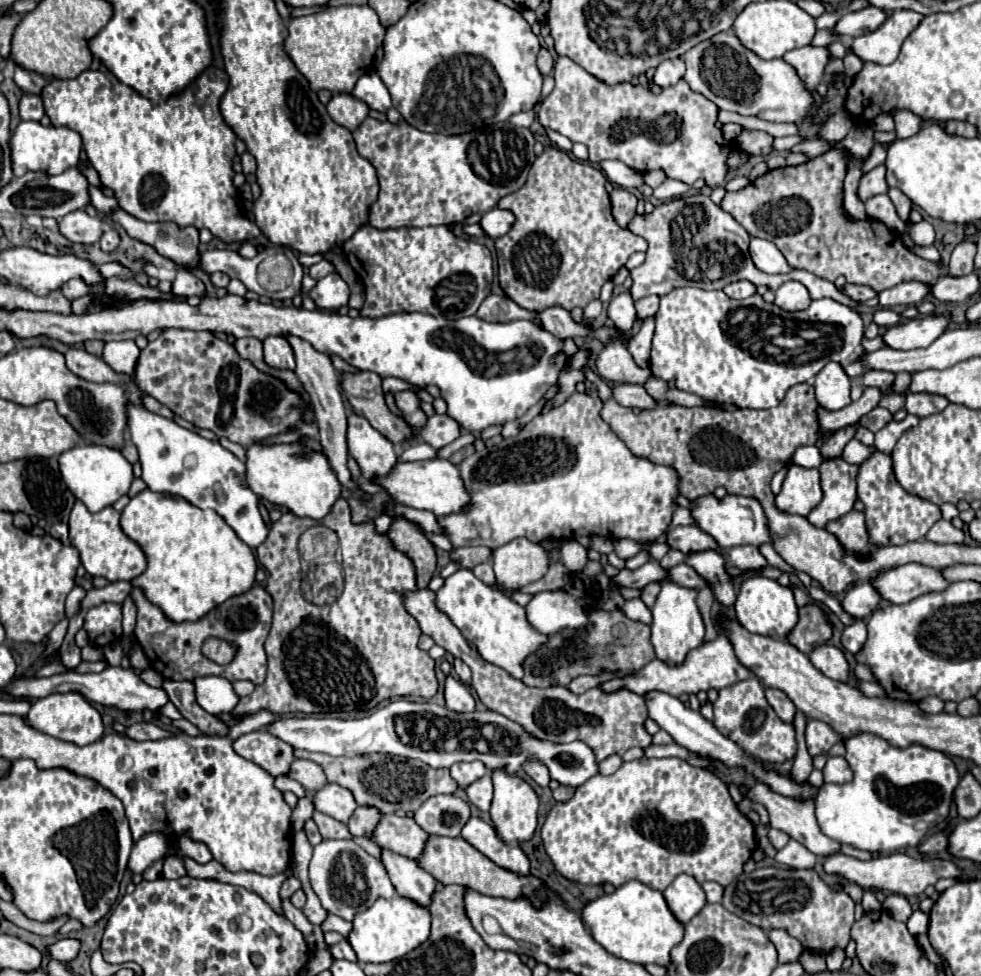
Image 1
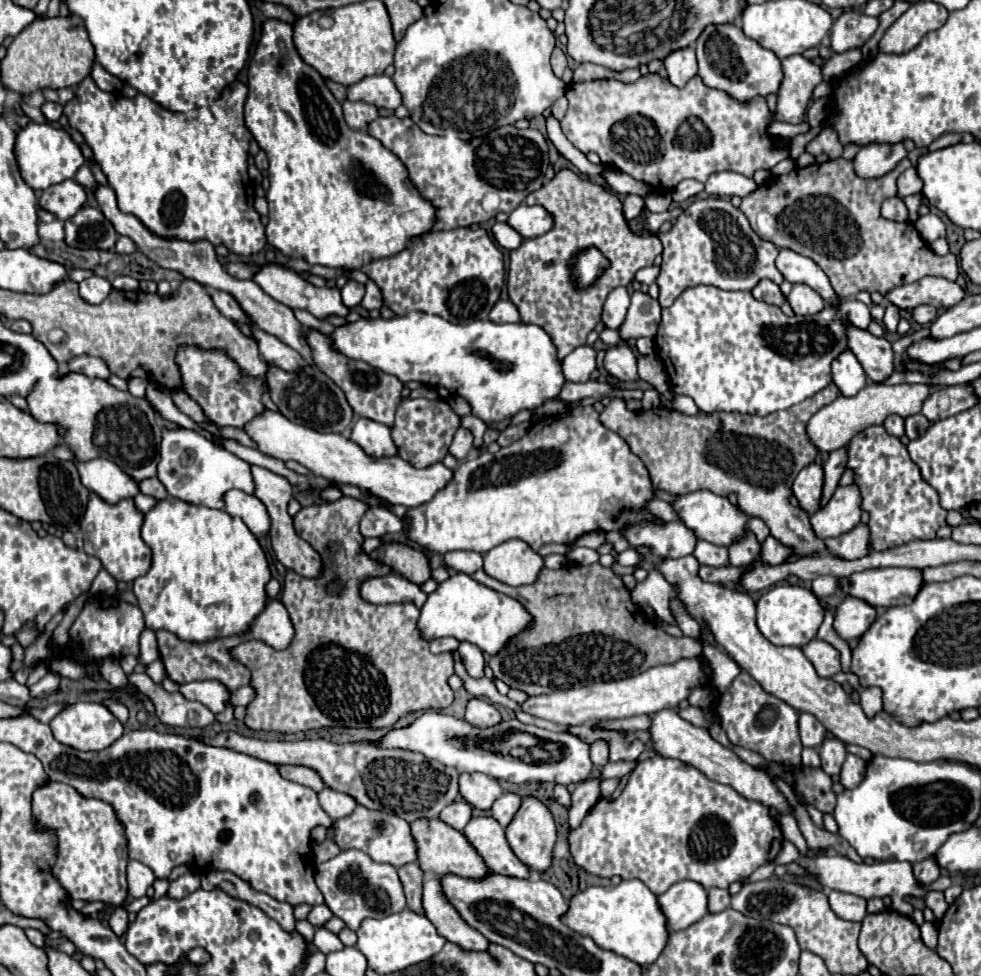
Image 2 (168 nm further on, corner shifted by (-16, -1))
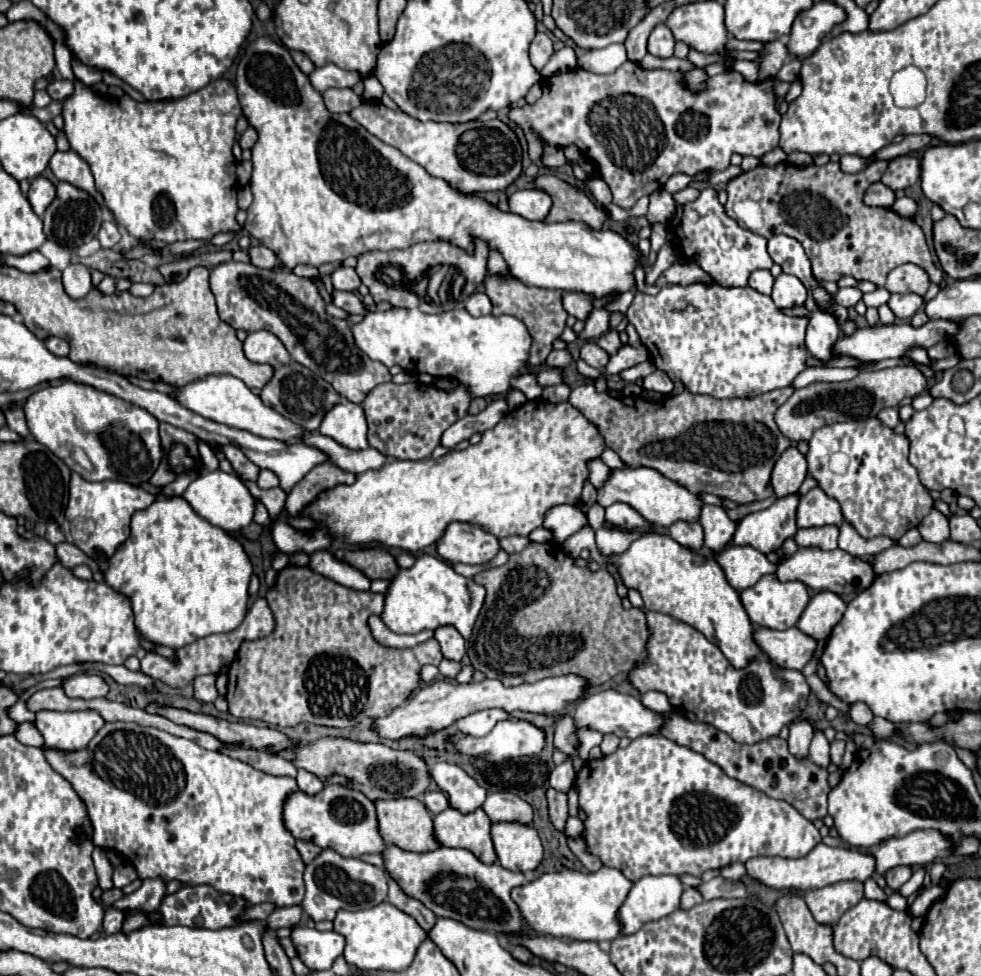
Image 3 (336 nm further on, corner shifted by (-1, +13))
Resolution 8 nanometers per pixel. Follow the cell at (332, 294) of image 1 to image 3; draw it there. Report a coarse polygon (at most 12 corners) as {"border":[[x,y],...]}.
{"border":[[353,268],[331,274],[335,290],[357,290],[361,284]]}

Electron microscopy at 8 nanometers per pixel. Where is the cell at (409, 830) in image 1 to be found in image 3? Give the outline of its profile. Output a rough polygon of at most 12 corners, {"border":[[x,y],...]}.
{"border":[[327,784],[289,796],[295,838],[341,856],[387,848],[375,804]]}

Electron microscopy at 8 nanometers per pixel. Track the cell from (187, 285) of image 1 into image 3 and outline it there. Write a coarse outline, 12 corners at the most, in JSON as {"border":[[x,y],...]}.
{"border":[[231,260],[211,270],[221,320],[273,332],[361,404],[391,380],[327,316],[309,278]]}

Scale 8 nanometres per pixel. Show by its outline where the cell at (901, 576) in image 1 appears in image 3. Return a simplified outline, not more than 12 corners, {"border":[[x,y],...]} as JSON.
{"border":[[799,548],[781,580],[857,596],[877,578],[871,562],[839,548]]}

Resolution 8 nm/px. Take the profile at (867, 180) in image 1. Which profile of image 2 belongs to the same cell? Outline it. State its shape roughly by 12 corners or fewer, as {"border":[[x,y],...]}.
{"border":[[908,168],[898,178],[898,196],[922,194],[916,168]]}

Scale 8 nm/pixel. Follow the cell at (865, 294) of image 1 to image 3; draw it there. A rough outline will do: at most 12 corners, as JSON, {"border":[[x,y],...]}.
{"border":[[901,264],[889,272],[889,292],[927,294],[931,280],[915,264]]}

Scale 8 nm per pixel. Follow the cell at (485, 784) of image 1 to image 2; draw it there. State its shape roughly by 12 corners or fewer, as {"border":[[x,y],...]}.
{"border":[[506,792],[494,802],[492,816],[506,828],[520,808],[518,794]]}

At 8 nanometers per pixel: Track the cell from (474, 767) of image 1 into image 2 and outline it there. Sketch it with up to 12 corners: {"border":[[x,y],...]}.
{"border":[[460,774],[460,796],[490,810],[504,790],[492,776]]}

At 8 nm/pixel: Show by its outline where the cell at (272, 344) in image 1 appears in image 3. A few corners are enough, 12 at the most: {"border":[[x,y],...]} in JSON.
{"border":[[267,330],[249,332],[243,350],[251,362],[281,366],[291,360]]}

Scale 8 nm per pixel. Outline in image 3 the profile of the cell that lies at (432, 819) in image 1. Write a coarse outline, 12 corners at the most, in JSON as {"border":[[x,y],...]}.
{"border":[[427,792],[423,804],[431,814],[449,808],[443,792]]}

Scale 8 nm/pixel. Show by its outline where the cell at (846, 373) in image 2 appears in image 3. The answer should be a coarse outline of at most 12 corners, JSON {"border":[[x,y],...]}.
{"border":[[811,312],[809,354],[835,360],[841,330],[831,314]]}

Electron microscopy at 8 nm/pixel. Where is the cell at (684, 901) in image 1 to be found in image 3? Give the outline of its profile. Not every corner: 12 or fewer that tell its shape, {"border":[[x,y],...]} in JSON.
{"border":[[643,876],[621,906],[621,934],[675,912],[677,876]]}

